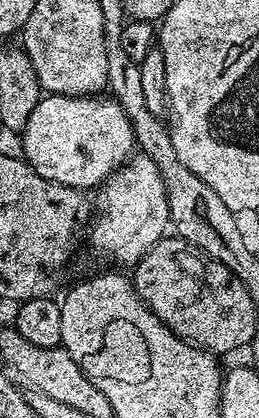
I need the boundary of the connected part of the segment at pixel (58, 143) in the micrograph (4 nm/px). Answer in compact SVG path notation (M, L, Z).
M103 94L94 96L52 96L44 95L29 114L29 122L23 127L22 159L41 178L49 178L49 182L64 184L80 190L98 189L103 181L108 180L117 168L122 168L131 159L137 145L133 126L129 126L129 118L125 118L125 110L113 99Z

